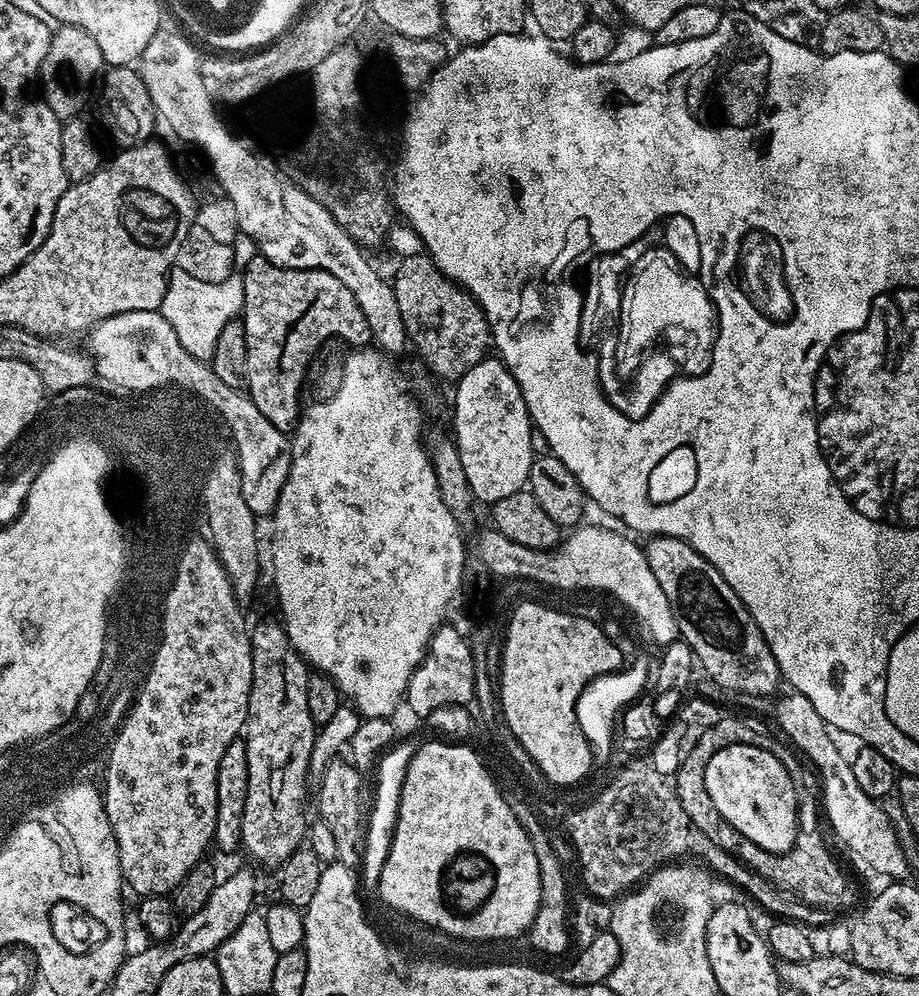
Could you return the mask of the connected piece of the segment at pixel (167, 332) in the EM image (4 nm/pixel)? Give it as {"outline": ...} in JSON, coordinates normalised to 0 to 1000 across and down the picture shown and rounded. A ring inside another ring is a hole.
{"outline":[[[146,311],[121,317],[100,326],[94,340],[97,349],[95,352],[102,362],[108,381],[110,378],[131,390],[140,390],[144,394],[159,394],[158,396],[166,392],[182,391],[182,386],[188,386],[192,390],[209,390],[211,397],[219,398],[233,413],[239,414],[239,422],[245,431],[252,429],[252,418],[259,402],[263,402],[266,406],[274,403],[269,393],[260,394],[246,388],[234,376],[230,364],[208,357],[198,347],[198,343],[194,343],[189,327],[181,323],[173,311]]]}

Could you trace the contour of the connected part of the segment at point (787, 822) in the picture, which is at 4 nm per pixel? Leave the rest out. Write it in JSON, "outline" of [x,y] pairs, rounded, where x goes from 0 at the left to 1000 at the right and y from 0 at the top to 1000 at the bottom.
{"outline":[[[800,747],[790,749],[773,761],[773,769],[768,769],[766,788],[781,813],[785,824],[793,827],[810,837],[818,845],[823,845],[829,853],[838,855],[860,854],[864,847],[867,832],[867,811],[864,789],[861,788],[860,777],[854,769],[834,752],[825,749]]]}

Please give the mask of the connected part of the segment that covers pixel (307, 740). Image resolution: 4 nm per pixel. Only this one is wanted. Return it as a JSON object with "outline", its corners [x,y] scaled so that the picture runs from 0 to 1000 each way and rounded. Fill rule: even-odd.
{"outline":[[[304,621],[283,622],[273,628],[274,641],[274,684],[270,698],[270,725],[263,736],[268,749],[268,773],[270,788],[268,789],[268,813],[263,817],[264,854],[270,854],[283,867],[303,869],[320,853],[328,850],[333,839],[331,827],[331,802],[336,802],[335,782],[337,776],[337,757],[342,753],[342,745],[346,729],[342,721],[337,721],[337,705],[333,705],[335,692],[336,668],[330,659],[322,655],[316,645],[308,626]]]}

